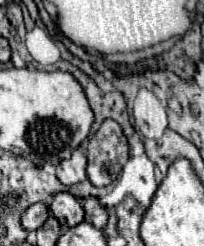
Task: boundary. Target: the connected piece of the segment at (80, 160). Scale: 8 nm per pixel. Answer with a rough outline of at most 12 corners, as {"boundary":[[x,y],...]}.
{"boundary":[[76,149],[56,167],[68,187],[86,181],[86,155]]}

